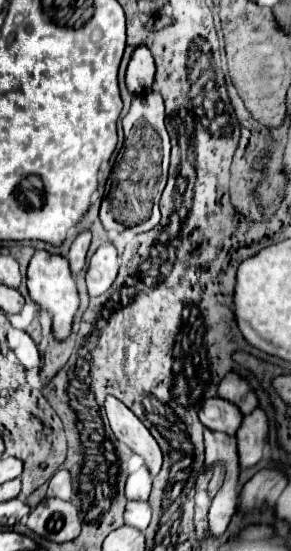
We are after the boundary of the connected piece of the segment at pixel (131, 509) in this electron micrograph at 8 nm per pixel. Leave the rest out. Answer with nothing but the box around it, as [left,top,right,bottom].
[124,502,152,532]

